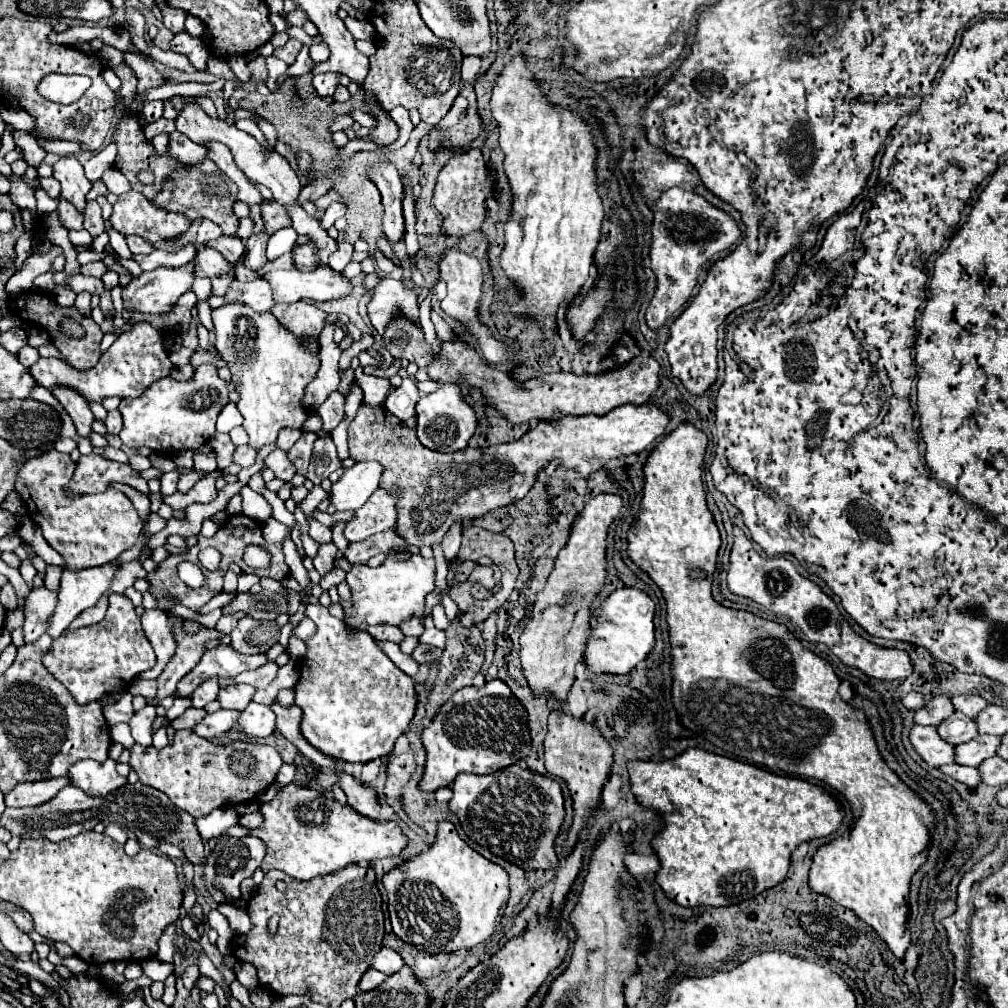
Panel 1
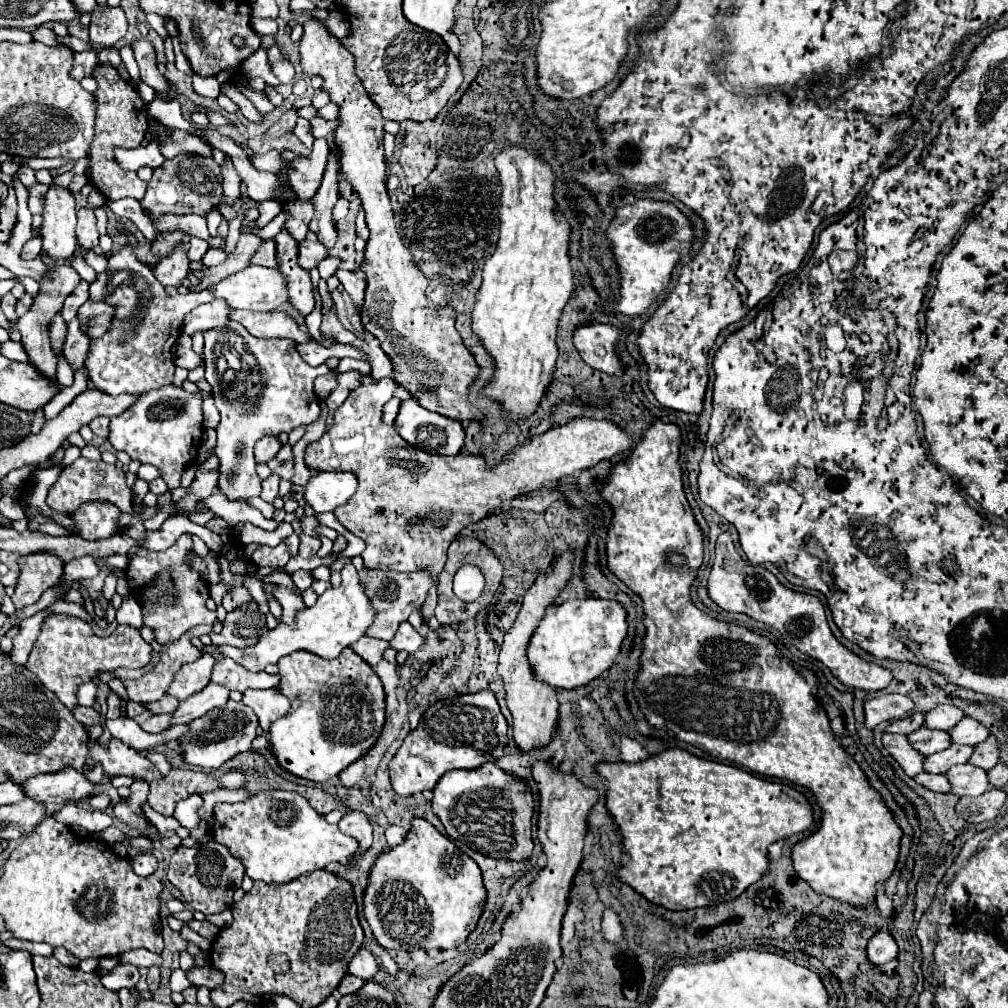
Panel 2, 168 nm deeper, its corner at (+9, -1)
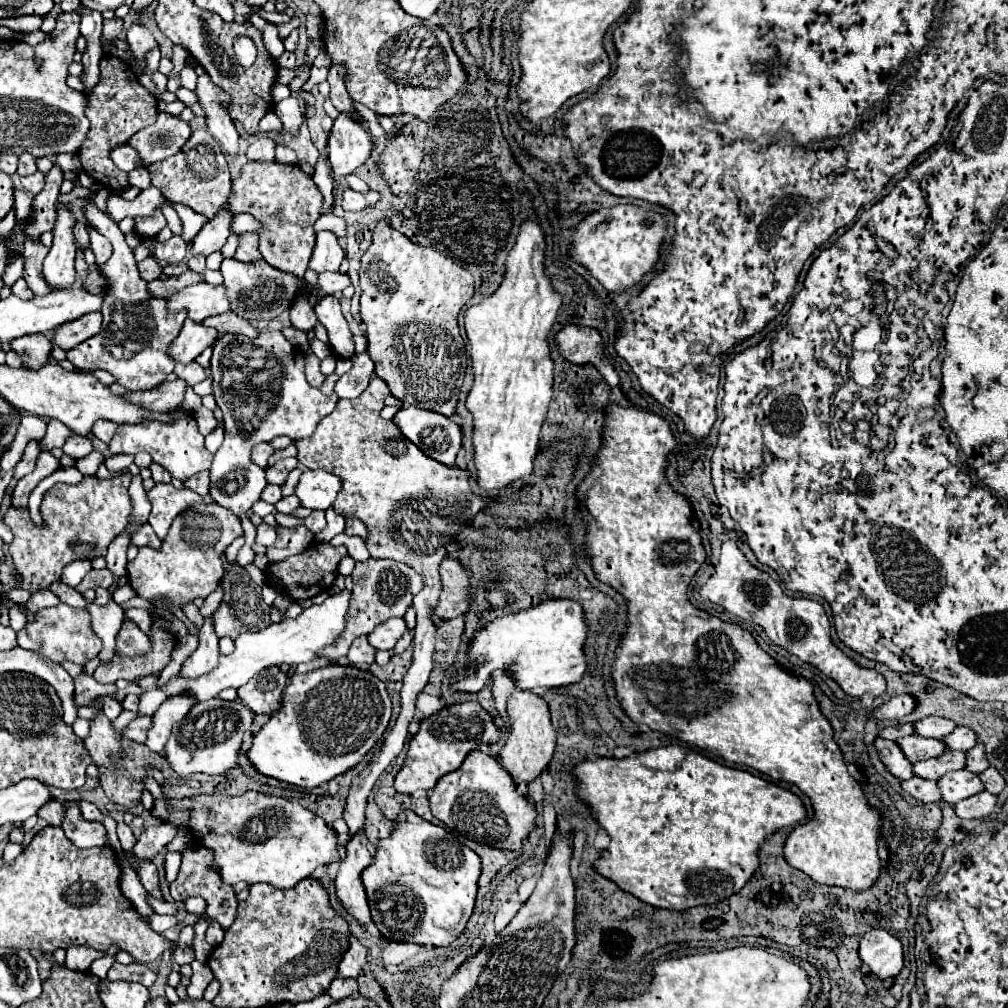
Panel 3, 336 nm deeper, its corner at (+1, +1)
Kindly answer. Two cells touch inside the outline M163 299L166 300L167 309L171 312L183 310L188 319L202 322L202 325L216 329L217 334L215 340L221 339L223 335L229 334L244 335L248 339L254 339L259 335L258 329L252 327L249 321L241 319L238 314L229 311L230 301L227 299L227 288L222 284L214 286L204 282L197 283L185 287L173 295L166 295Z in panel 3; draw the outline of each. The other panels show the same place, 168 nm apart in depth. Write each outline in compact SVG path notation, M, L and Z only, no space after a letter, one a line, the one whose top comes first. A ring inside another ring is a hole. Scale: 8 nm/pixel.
M197 283L184 289L166 295L167 309L171 312L183 310L188 319L202 322L208 317L213 317L230 309L227 299L227 288L222 284L214 286L209 283Z
M233 311L220 313L213 317L208 317L202 321L202 325L216 329L215 340L221 339L223 335L244 335L248 339L258 337L258 329L252 327L249 321L241 319Z

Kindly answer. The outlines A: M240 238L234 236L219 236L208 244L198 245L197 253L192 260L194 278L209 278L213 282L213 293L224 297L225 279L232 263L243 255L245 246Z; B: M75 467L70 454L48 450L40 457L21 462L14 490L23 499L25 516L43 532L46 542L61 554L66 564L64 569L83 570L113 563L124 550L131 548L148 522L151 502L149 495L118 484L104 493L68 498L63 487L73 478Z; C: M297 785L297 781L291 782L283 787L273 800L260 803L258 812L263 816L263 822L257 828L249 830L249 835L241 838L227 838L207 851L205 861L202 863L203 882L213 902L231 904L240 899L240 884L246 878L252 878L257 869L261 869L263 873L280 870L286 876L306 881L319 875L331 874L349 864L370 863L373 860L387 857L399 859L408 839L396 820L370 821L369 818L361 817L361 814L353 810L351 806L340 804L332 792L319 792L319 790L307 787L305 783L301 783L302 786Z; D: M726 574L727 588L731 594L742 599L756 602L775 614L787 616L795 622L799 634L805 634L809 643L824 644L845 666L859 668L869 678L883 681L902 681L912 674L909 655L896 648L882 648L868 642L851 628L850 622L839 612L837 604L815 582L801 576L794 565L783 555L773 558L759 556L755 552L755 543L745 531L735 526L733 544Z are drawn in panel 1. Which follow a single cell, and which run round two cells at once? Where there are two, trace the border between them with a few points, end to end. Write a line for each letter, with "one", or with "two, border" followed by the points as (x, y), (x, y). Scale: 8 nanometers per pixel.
A: two, border (205, 245), (213, 247), (231, 263)
B: two, border (112, 486), (116, 487), (131, 502), (139, 517), (145, 523)
C: two, border (249, 835), (257, 837), (264, 844), (265, 851), (259, 865), (260, 868)
D: one

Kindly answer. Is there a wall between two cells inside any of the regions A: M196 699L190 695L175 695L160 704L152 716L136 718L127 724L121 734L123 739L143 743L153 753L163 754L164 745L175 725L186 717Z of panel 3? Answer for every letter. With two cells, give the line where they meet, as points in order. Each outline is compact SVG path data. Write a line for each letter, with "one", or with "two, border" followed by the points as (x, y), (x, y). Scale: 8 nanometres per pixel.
A: two, border (151, 716), (151, 725), (146, 731), (144, 743)

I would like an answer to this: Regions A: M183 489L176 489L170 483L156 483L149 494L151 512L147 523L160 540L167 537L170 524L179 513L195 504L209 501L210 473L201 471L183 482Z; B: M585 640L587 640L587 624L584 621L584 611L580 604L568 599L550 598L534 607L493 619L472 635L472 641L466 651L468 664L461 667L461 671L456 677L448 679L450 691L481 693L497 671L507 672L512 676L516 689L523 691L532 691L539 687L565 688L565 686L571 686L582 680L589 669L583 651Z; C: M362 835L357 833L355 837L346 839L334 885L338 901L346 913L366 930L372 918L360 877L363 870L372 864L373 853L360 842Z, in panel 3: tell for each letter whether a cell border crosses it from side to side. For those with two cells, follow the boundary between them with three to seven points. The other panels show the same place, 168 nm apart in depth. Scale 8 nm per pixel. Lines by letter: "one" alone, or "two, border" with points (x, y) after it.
A: two, border (185, 488), (197, 493), (208, 499)
B: one
C: one

